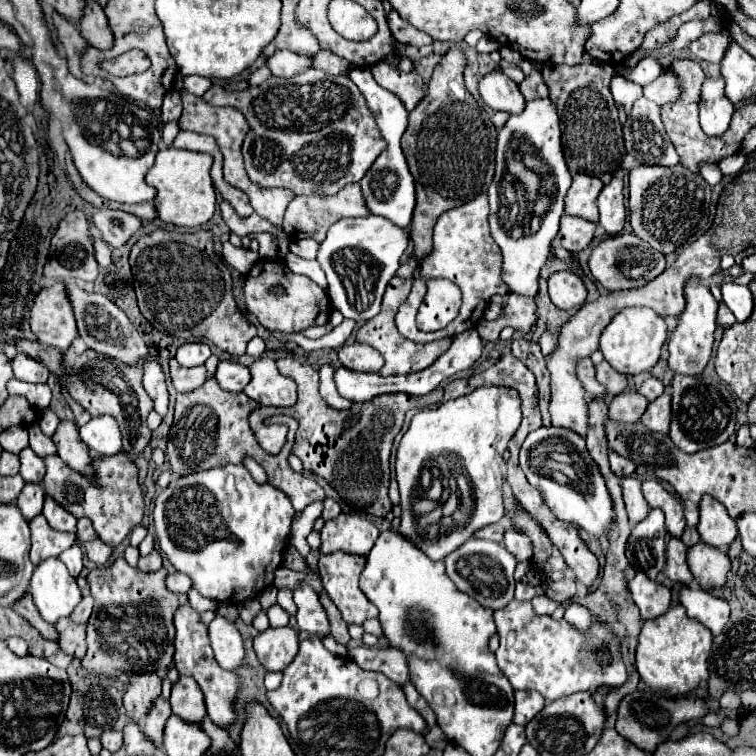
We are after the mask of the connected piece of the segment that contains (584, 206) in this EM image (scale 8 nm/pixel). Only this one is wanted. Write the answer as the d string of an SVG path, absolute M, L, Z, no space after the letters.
M575 174L571 190L565 198L565 212L597 224L599 212L597 212L595 200L601 188L603 188L603 182L599 178L587 176L587 174Z

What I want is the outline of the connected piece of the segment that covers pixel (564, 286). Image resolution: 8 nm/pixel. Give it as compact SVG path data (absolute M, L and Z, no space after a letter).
M559 270L549 276L549 298L557 308L571 312L587 300L587 288L577 274Z

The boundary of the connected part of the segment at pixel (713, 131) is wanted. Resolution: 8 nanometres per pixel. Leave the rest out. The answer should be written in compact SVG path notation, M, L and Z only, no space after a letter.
M707 78L699 104L703 132L707 136L721 136L729 128L733 112L735 106L725 96L723 78Z

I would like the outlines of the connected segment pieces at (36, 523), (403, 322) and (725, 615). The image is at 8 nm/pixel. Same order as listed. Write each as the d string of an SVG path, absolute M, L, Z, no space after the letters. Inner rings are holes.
M43 514L35 516L29 522L29 528L31 528L31 562L35 566L47 558L57 558L77 540L75 534L53 530Z
M479 194L477 198L473 198L471 202L465 202L459 208L447 210L441 214L439 222L435 224L435 234L433 234L433 242L435 242L435 250L431 252L431 258L427 258L427 262L423 262L421 268L421 276L413 280L413 288L411 294L407 298L407 302L399 308L397 314L397 328L399 332L413 340L413 342L433 342L439 338L453 338L457 334L461 334L463 330L475 328L475 324L479 322L479 318L483 318L483 310L487 308L489 300L495 294L509 294L509 286L501 280L501 250L495 244L495 240L489 234L489 200L487 194ZM431 278L447 278L451 282L455 282L461 292L463 292L463 306L459 310L459 316L449 322L443 330L437 332L421 332L415 324L415 316L417 316L417 308L427 292L427 280Z
M683 586L679 602L685 606L687 616L707 626L713 636L723 632L729 620L729 604L725 600L715 598L697 586Z

